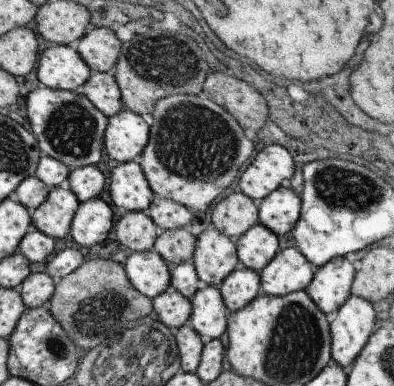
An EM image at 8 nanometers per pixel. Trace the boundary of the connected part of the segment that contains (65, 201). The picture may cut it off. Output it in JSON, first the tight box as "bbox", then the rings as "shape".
{"bbox":[31,185,80,239],"shape":[[[66,185],[54,187],[43,205],[31,211],[32,227],[55,239],[69,235],[80,201]]]}

